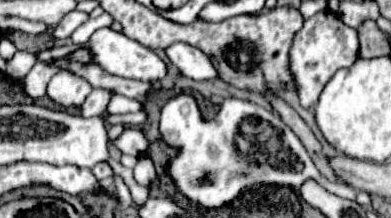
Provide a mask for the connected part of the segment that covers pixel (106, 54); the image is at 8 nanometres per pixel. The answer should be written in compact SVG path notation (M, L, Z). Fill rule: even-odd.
M99 29L95 31L89 41L81 43L81 45L65 45L65 47L55 47L37 53L39 61L46 61L52 58L65 57L69 53L75 53L77 49L89 49L89 53L93 53L93 63L97 63L101 69L105 69L111 75L119 75L119 77L127 77L127 79L139 79L139 81L157 81L161 77L165 77L165 63L147 47L143 47L141 43L125 37L123 33L117 33L113 29Z

